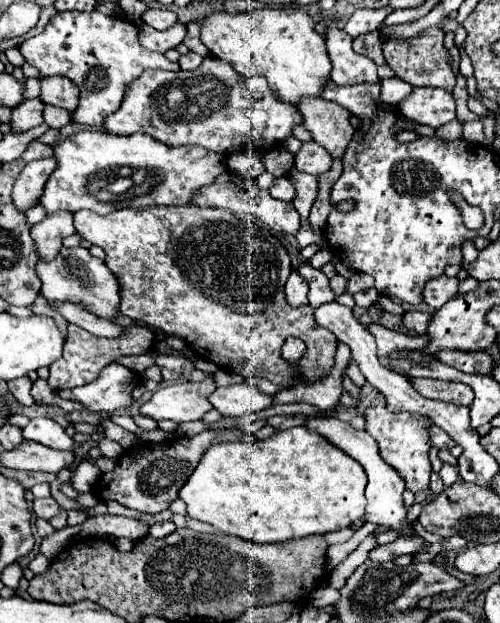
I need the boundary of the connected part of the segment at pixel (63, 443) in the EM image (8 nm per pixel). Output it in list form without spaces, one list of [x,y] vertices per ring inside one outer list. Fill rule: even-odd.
[[[35,417],[23,429],[23,437],[59,451],[73,451],[73,441],[65,429],[49,417]]]

